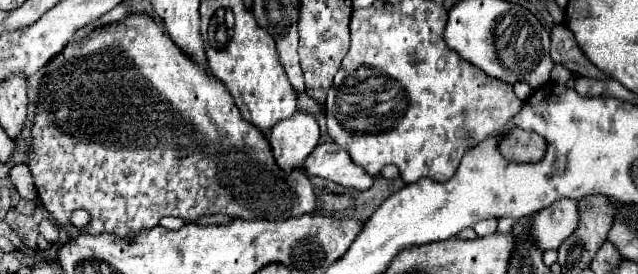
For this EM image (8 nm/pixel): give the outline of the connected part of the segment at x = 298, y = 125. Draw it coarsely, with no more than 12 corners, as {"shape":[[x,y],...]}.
{"shape":[[297,110],[269,134],[281,168],[301,168],[319,124]]}

